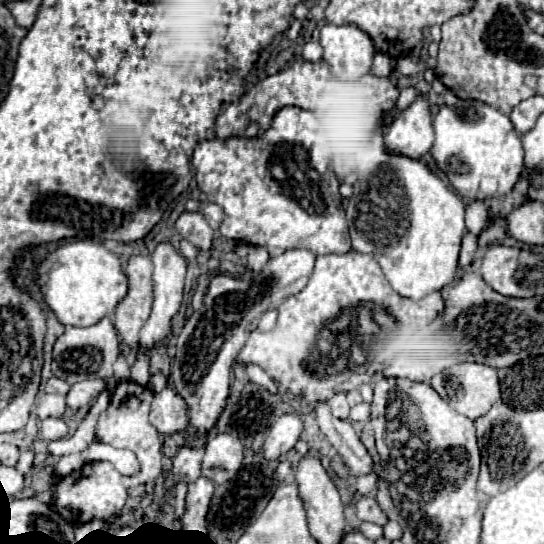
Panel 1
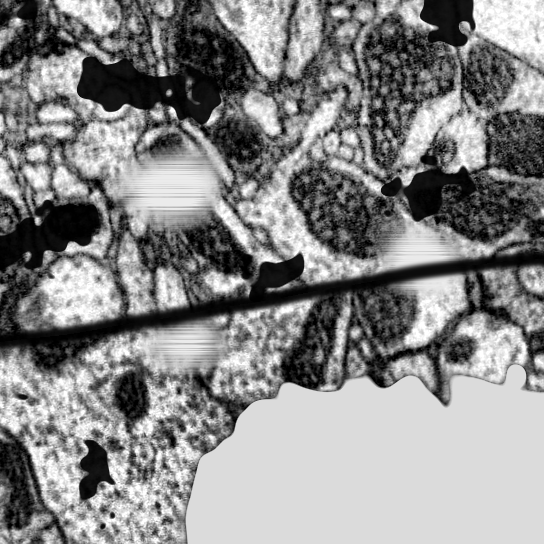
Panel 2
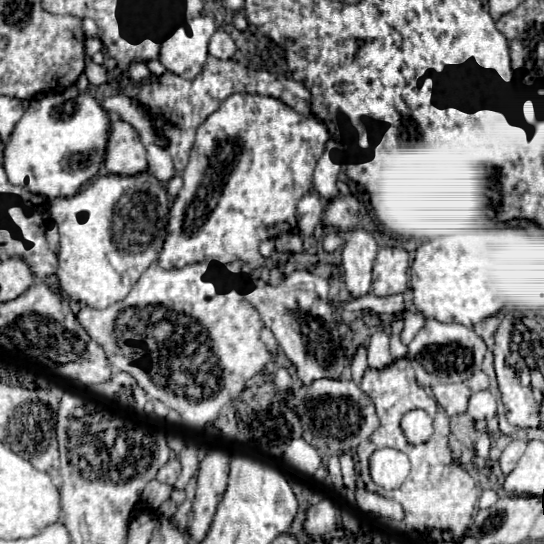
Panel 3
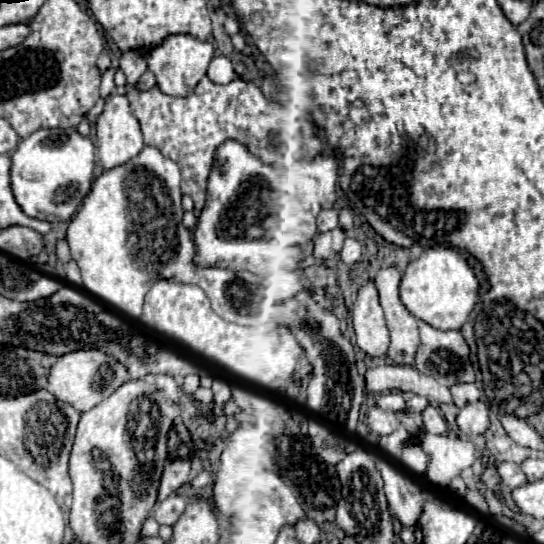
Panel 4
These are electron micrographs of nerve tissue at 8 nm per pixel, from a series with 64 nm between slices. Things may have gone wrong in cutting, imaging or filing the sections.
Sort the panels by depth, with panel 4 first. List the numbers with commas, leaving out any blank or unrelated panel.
4, 1, 2, 3

